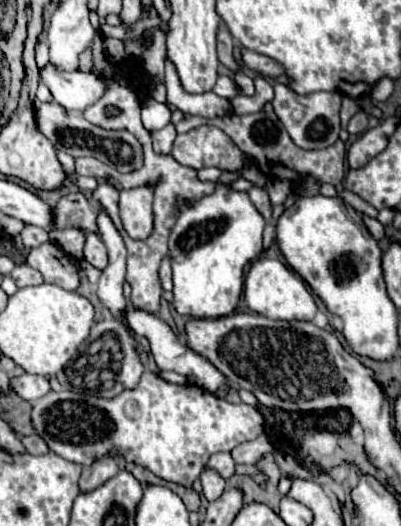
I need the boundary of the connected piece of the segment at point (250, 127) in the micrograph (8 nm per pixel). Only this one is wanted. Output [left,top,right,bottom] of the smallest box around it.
[176,112,344,196]

